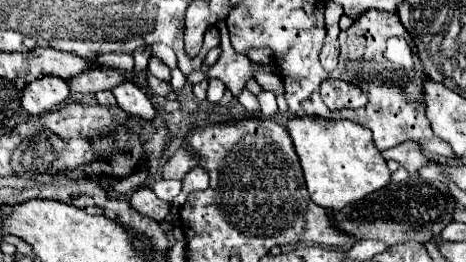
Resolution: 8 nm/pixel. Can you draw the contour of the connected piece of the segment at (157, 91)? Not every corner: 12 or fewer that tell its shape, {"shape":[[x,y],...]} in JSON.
{"shape":[[145,73],[147,87],[153,95],[165,97],[171,91],[169,83]]}

